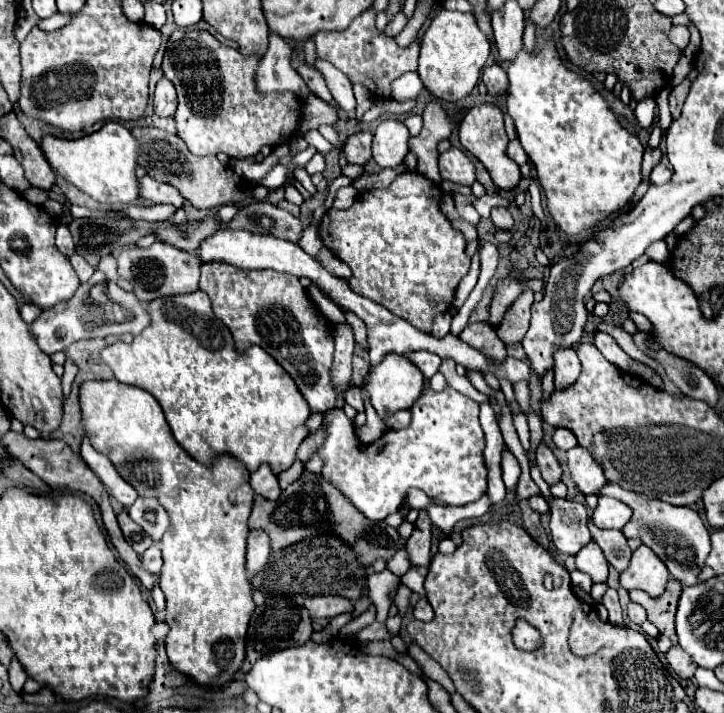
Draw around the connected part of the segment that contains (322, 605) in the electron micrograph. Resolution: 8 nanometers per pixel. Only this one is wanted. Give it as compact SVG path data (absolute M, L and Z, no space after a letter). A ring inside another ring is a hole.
M313 596L313 598L307 598L305 608L309 610L311 618L333 618L337 614L353 610L351 602L341 598L341 596Z

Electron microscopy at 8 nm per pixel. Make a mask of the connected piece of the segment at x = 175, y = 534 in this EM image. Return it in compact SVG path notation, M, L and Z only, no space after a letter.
M117 380L83 382L79 398L83 430L87 432L93 448L111 458L121 478L129 480L129 484L137 488L139 496L157 498L169 514L171 524L161 538L163 570L159 586L167 600L165 622L169 626L169 634L165 638L165 648L171 664L179 672L195 678L199 684L211 684L217 688L229 684L245 658L245 634L255 610L255 602L251 598L253 586L245 572L249 534L247 520L255 498L255 492L249 486L249 470L229 454L215 456L213 466L193 460L173 438L159 402L139 386L125 386Z

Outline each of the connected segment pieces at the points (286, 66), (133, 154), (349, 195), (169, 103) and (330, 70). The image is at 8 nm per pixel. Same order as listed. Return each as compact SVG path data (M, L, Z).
M275 32L269 34L269 50L265 52L257 70L257 88L263 92L291 90L299 98L307 98L309 88L303 78L291 68L291 46Z
M105 122L101 130L79 140L45 136L41 150L51 168L57 170L61 178L77 186L81 192L85 192L99 204L119 206L119 204L131 204L139 198L139 178L135 174L139 144L133 138L131 130L127 130L117 122Z
M353 186L339 188L335 198L333 198L333 206L331 208L335 208L335 210L347 210L355 202L355 198L357 198L357 190Z
M161 78L157 82L155 94L153 94L153 106L159 116L173 116L177 108L177 96L175 96L175 86L169 78Z
M317 58L313 66L323 74L325 84L327 84L327 88L329 88L331 96L335 98L335 102L339 104L339 108L341 108L343 112L351 112L351 110L355 110L353 86L351 86L349 78L347 78L341 70L333 68L333 64L329 64L327 60Z

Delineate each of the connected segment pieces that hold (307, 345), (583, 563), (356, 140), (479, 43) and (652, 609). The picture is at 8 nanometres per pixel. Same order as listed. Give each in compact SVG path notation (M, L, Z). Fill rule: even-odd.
M203 264L199 288L211 298L213 312L231 330L237 350L257 344L271 354L295 380L311 414L335 408L347 390L337 390L331 380L333 328L315 308L297 276L275 270L241 270L231 264Z
M589 542L585 548L579 550L579 554L575 556L575 566L577 566L577 570L589 574L595 584L607 580L609 564L607 564L601 548L595 542Z
M357 132L345 140L343 152L349 164L367 164L371 160L371 140L373 140L371 132Z
M443 8L435 14L435 18L431 18L431 24L427 26L421 38L419 76L433 96L457 102L475 88L487 58L489 58L489 38L479 30L475 16L471 12L465 14Z
M669 580L665 594L659 598L651 598L647 592L641 592L641 590L631 590L629 596L633 602L641 604L647 610L647 620L653 622L661 634L669 636L673 644L677 644L675 610L677 610L677 600L681 596L681 584L677 584L675 580Z

